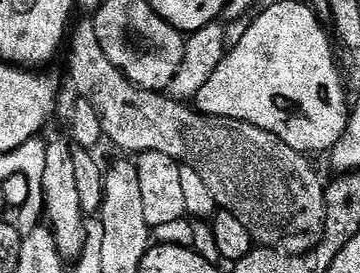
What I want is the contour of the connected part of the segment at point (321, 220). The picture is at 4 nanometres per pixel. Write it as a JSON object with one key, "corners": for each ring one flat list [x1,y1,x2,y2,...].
{"corners":[[85,20,72,27,67,38,69,46,69,78,80,97,86,98,95,108,97,119,101,121,101,132,121,150,134,150,134,155,151,152,166,153,182,166,190,166,214,196,218,208,231,212,243,228,253,237,258,247,277,250,280,254,305,254,316,246,323,236,325,227,325,187,317,170,309,166,310,159,295,148,283,144,271,132,255,128,243,120,216,118,190,108,184,102,177,102,168,93,144,90,127,81,125,75,107,60,99,40,95,36,92,21]]}

